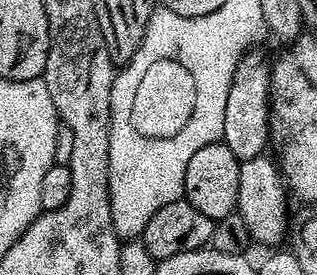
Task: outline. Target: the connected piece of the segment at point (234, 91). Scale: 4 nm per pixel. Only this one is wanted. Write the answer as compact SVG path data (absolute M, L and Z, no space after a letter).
M249 49L241 57L229 85L229 101L225 101L225 129L221 142L229 145L229 149L233 149L233 157L241 161L264 154L271 138L271 63L269 55L267 59L266 53L259 50Z

